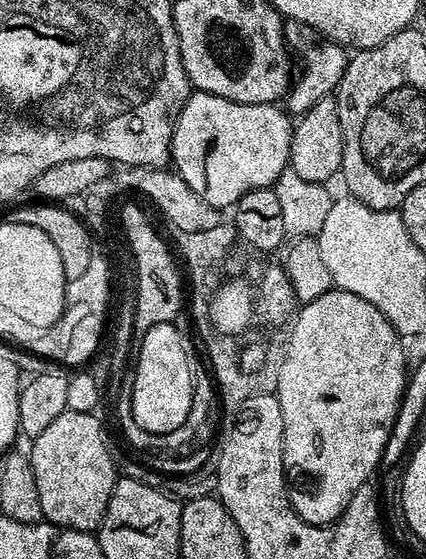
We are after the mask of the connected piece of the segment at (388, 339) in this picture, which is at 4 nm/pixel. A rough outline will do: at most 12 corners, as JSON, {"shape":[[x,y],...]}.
{"shape":[[331,290],[295,314],[275,395],[288,497],[339,520],[381,467],[400,333]]}

